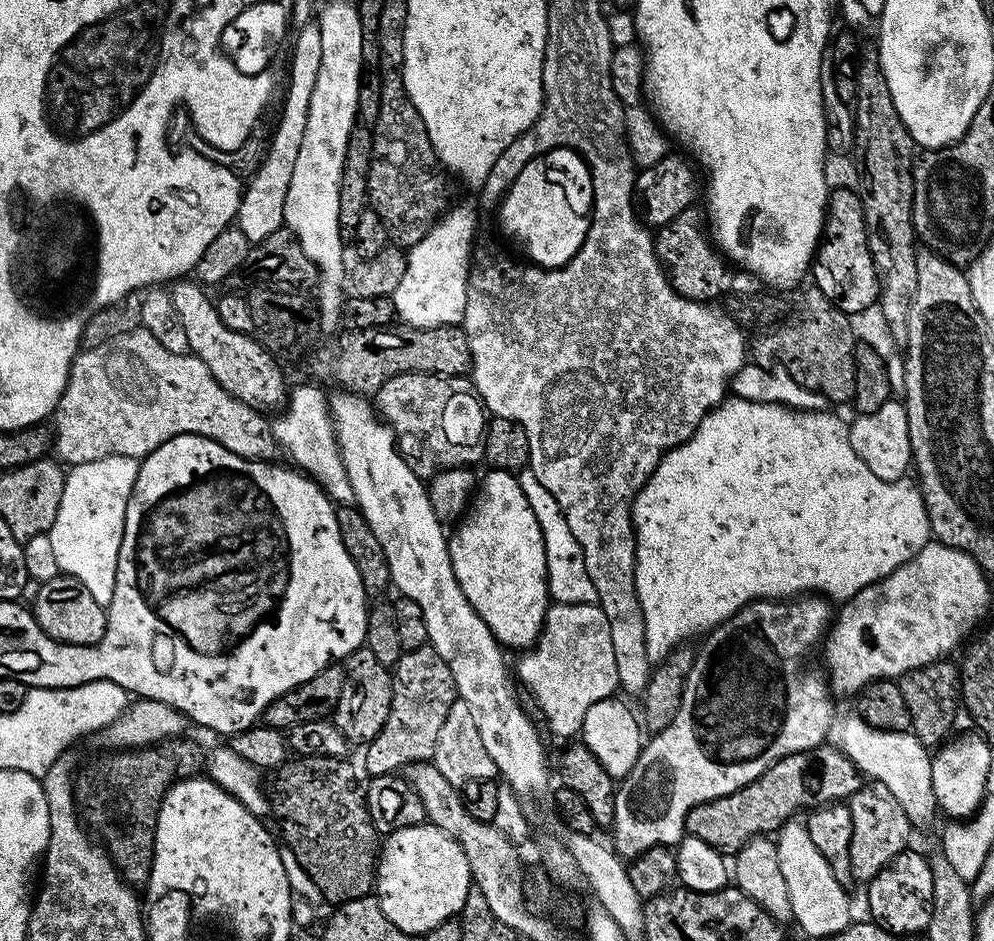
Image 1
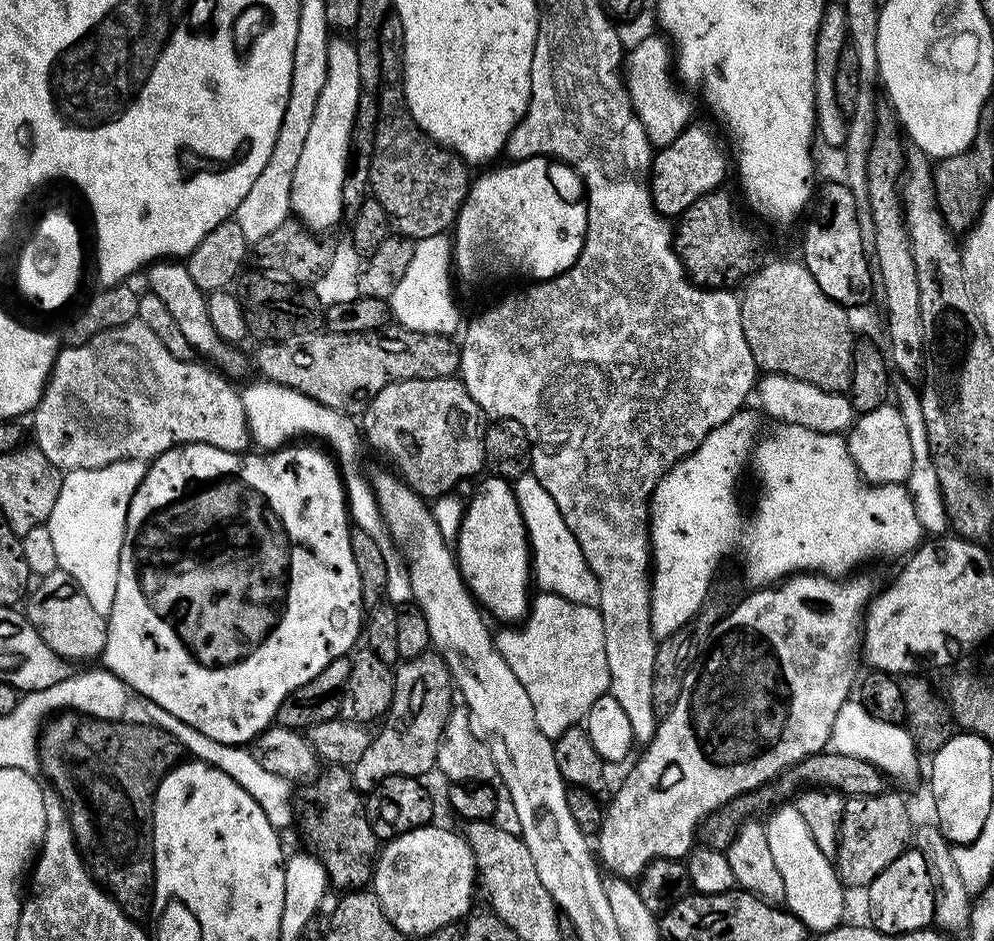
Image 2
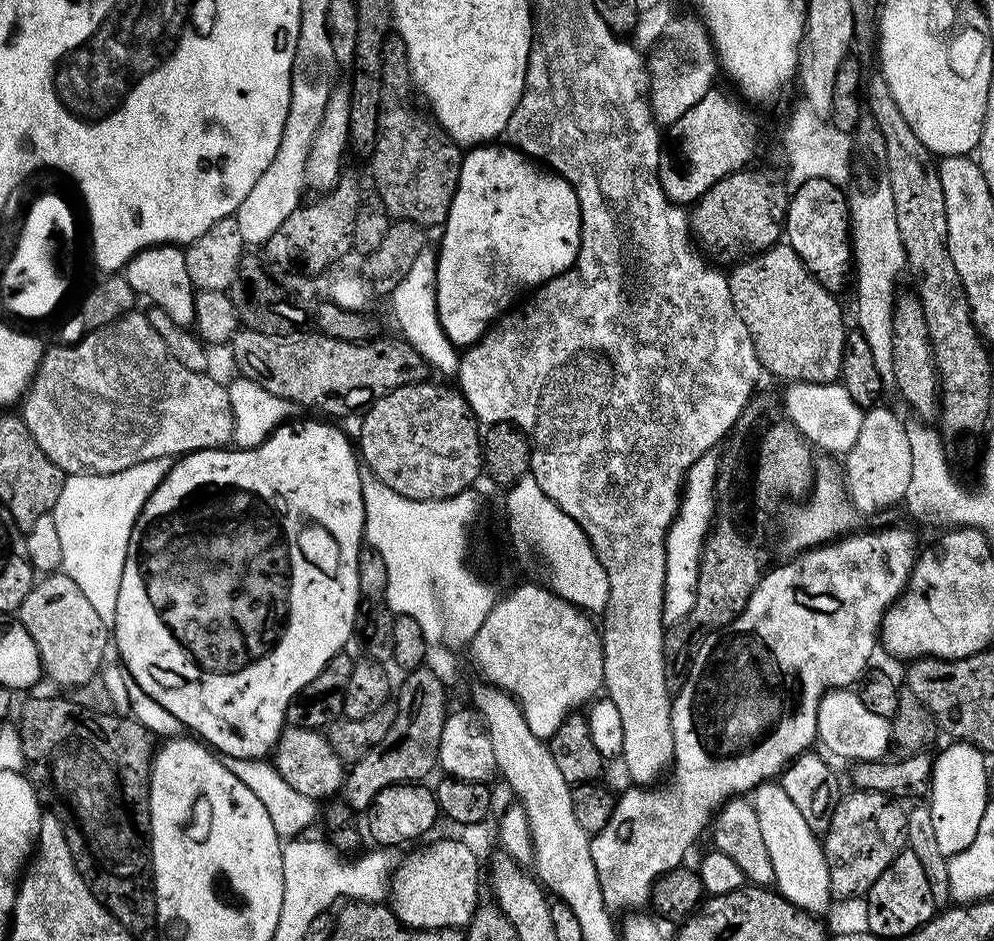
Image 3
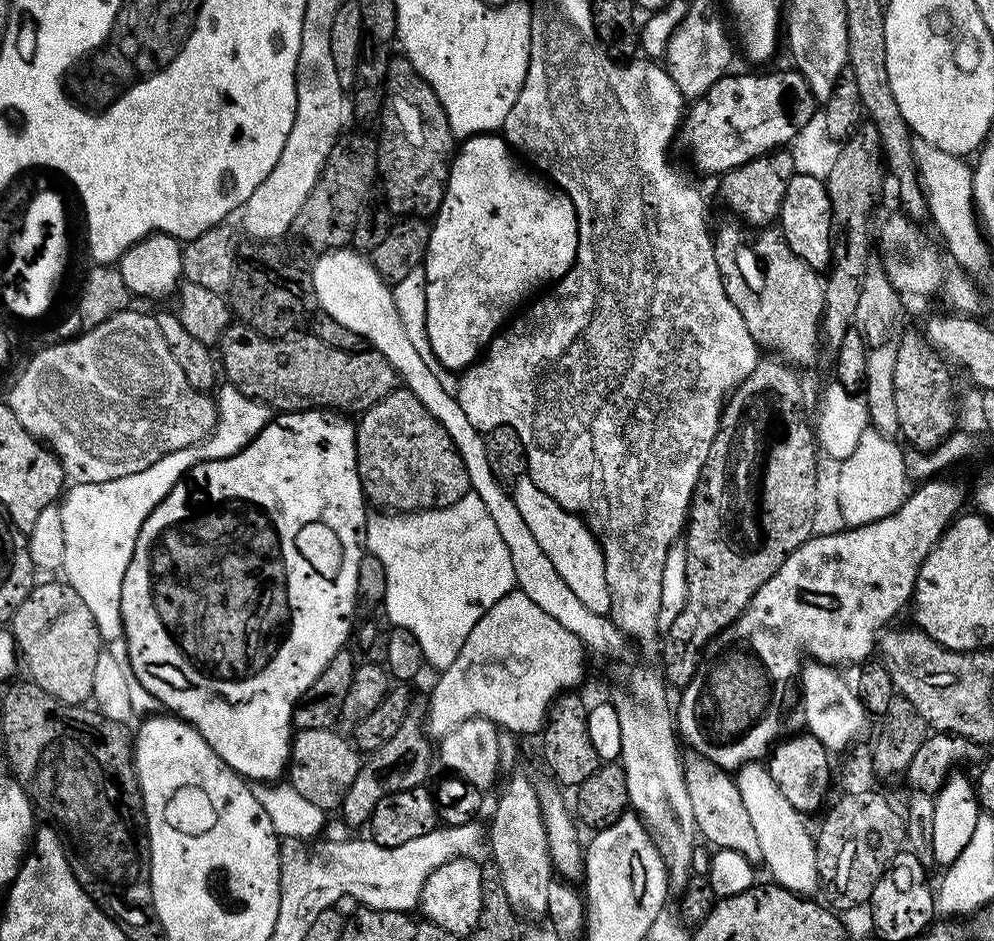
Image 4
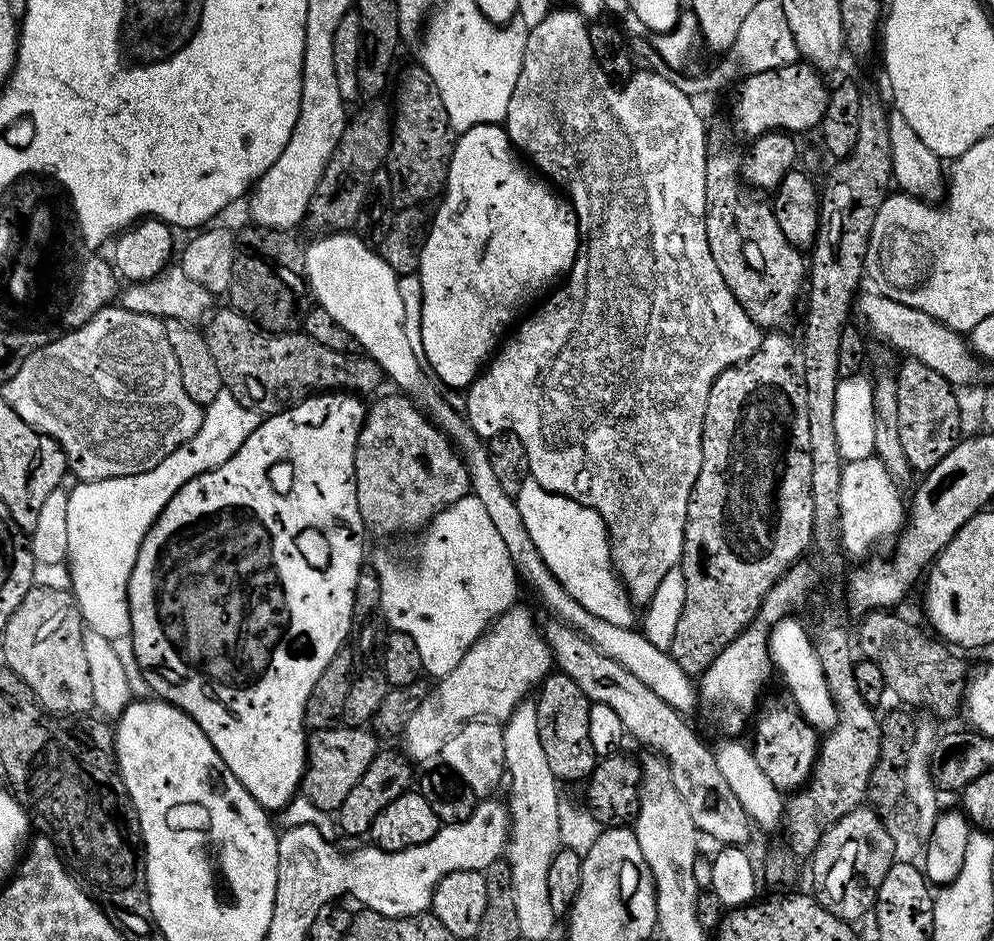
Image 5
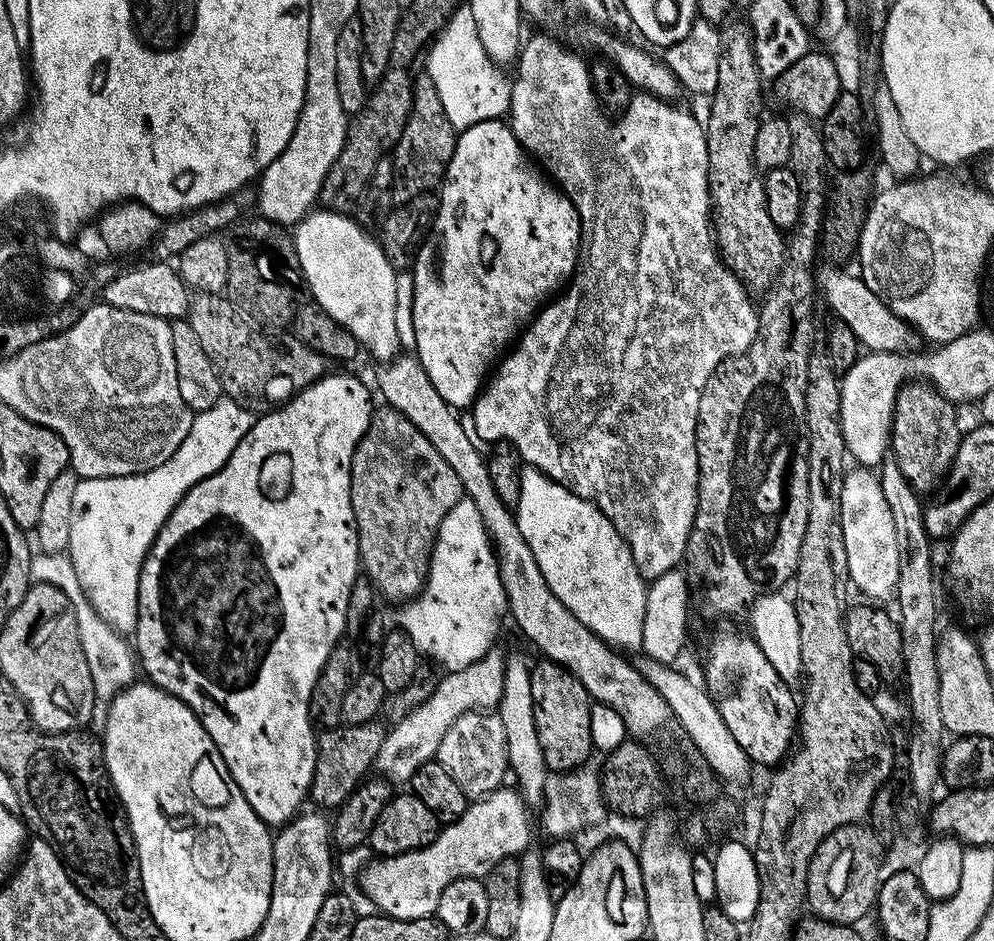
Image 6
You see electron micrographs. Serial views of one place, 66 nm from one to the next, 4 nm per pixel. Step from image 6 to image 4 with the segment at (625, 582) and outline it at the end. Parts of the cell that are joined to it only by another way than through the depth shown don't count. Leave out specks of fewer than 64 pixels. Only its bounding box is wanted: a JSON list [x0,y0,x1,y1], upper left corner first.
[514,478,612,613]

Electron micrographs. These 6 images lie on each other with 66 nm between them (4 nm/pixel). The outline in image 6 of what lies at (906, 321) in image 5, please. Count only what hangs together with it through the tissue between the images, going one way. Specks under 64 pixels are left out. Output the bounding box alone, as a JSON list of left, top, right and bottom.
[818,266,913,353]

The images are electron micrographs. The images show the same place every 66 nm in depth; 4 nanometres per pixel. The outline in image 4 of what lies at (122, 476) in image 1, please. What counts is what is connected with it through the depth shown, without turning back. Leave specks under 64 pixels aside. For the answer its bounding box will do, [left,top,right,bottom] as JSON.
[59,382,273,638]

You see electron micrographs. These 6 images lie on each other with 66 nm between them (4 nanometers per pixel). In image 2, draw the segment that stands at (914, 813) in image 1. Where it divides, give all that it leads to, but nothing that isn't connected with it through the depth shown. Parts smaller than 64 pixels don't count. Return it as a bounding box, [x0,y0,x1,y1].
[830,698,921,784]

